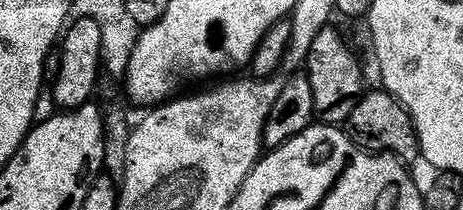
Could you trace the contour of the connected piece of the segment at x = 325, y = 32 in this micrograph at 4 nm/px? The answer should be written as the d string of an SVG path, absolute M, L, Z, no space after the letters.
M334 27L317 31L317 39L313 39L313 47L309 47L305 72L309 79L309 87L313 87L315 117L325 125L339 125L346 122L353 107L365 92L363 69L359 66L354 51L347 46L346 39Z

